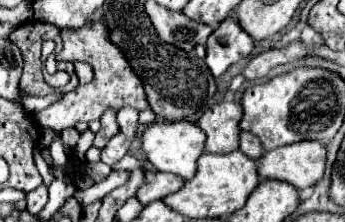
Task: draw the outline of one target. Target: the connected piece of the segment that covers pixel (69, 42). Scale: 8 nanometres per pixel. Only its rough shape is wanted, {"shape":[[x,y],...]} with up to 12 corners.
{"shape":[[103,19],[61,29],[63,61],[93,79],[37,113],[53,131],[107,109],[149,107],[143,81]]}

